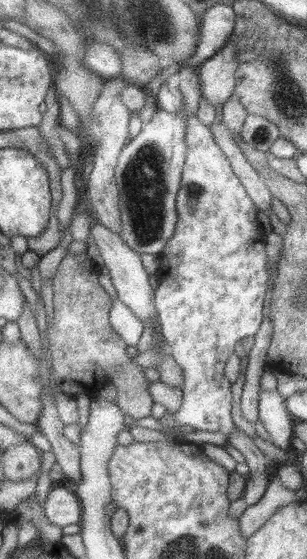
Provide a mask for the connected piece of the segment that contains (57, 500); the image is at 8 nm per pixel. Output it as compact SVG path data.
M55 487L48 493L44 514L53 525L63 528L80 523L82 505L76 492L65 487Z

